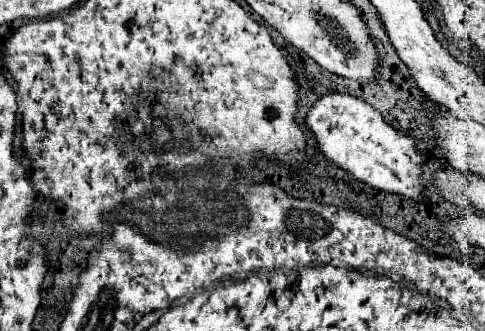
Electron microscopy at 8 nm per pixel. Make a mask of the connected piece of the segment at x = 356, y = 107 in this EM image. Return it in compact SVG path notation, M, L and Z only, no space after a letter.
M349 94L321 96L305 116L305 124L315 134L317 152L333 166L353 174L357 180L387 192L397 192L409 198L421 198L421 156L413 140L389 124L369 104Z

